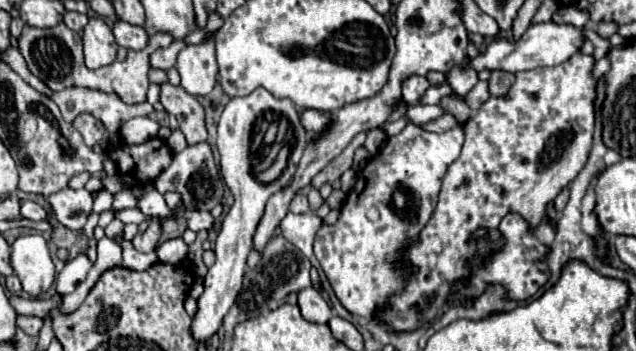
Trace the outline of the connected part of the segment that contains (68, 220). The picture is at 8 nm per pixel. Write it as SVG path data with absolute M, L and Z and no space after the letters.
M62 188L46 198L54 218L68 230L80 230L92 214L92 194L88 190Z

